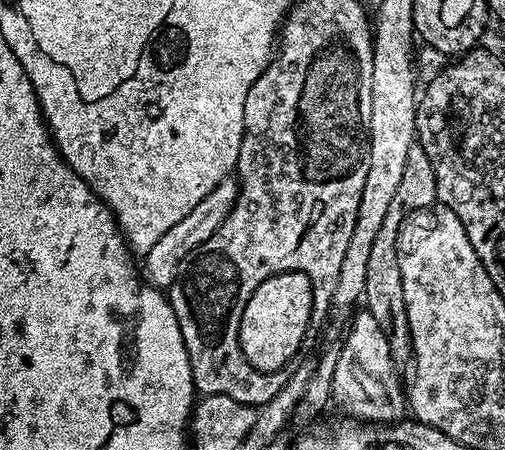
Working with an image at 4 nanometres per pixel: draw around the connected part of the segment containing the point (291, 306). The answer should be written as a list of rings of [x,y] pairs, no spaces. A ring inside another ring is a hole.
[[[279,272],[272,275],[265,282],[259,284],[257,290],[251,295],[245,310],[240,313],[239,344],[247,361],[255,369],[263,372],[278,372],[285,369],[284,365],[294,357],[308,328],[312,322],[313,294],[312,284],[308,276],[301,272]]]

